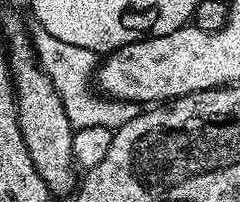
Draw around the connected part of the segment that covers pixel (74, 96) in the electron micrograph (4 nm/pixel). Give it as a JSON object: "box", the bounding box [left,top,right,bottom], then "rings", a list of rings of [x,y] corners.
{"box":[29,23,141,131],"rings":[[[36,23],[30,26],[29,32],[37,62],[58,91],[73,128],[78,130],[85,127],[105,126],[116,131],[121,125],[127,124],[133,117],[139,115],[141,109],[138,104],[124,99],[99,96],[93,90],[93,78],[99,64],[99,57],[95,51],[84,49],[79,45],[66,44]]]}

